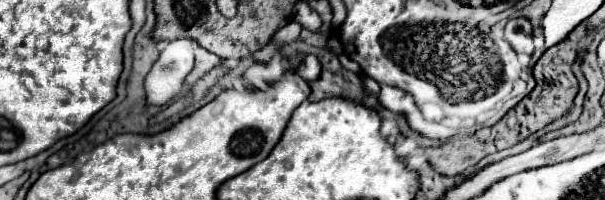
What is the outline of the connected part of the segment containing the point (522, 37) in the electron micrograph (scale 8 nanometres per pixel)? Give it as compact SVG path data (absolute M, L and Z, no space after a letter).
M513 18L505 26L505 40L513 46L515 52L533 54L533 28L527 18Z

